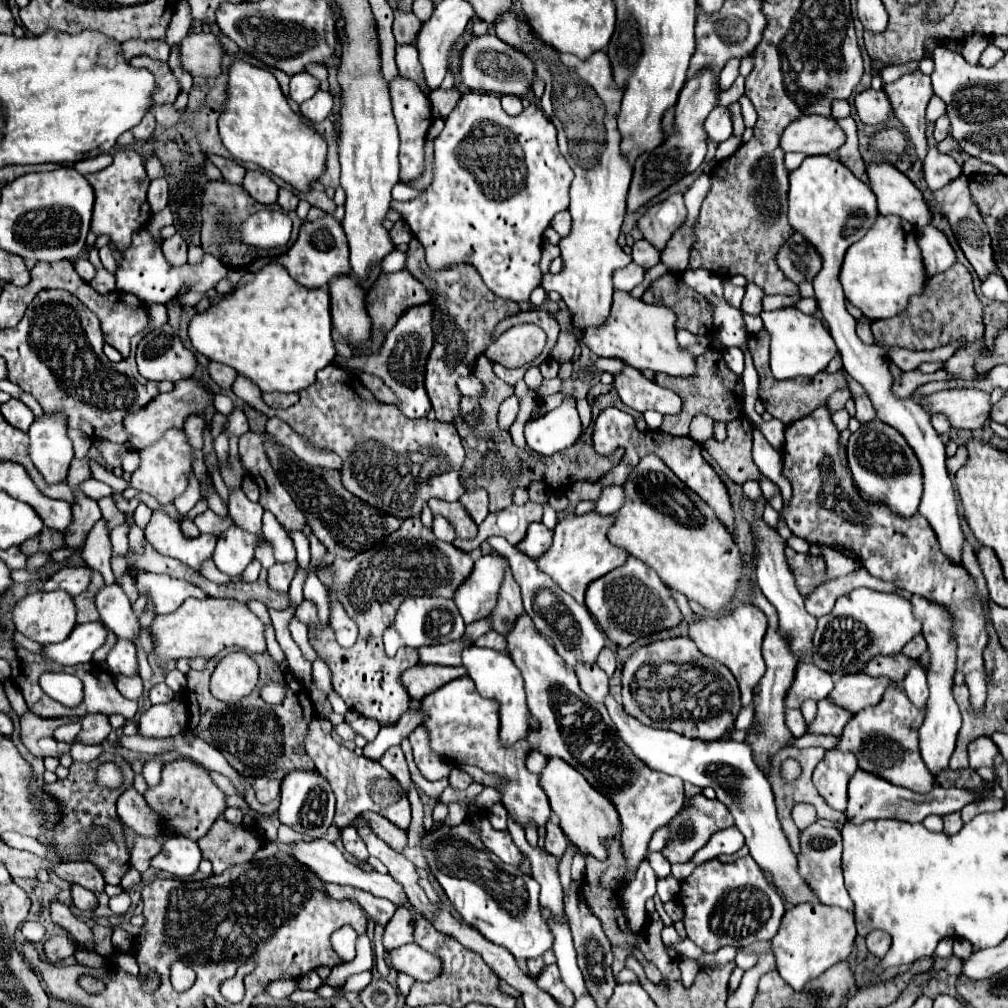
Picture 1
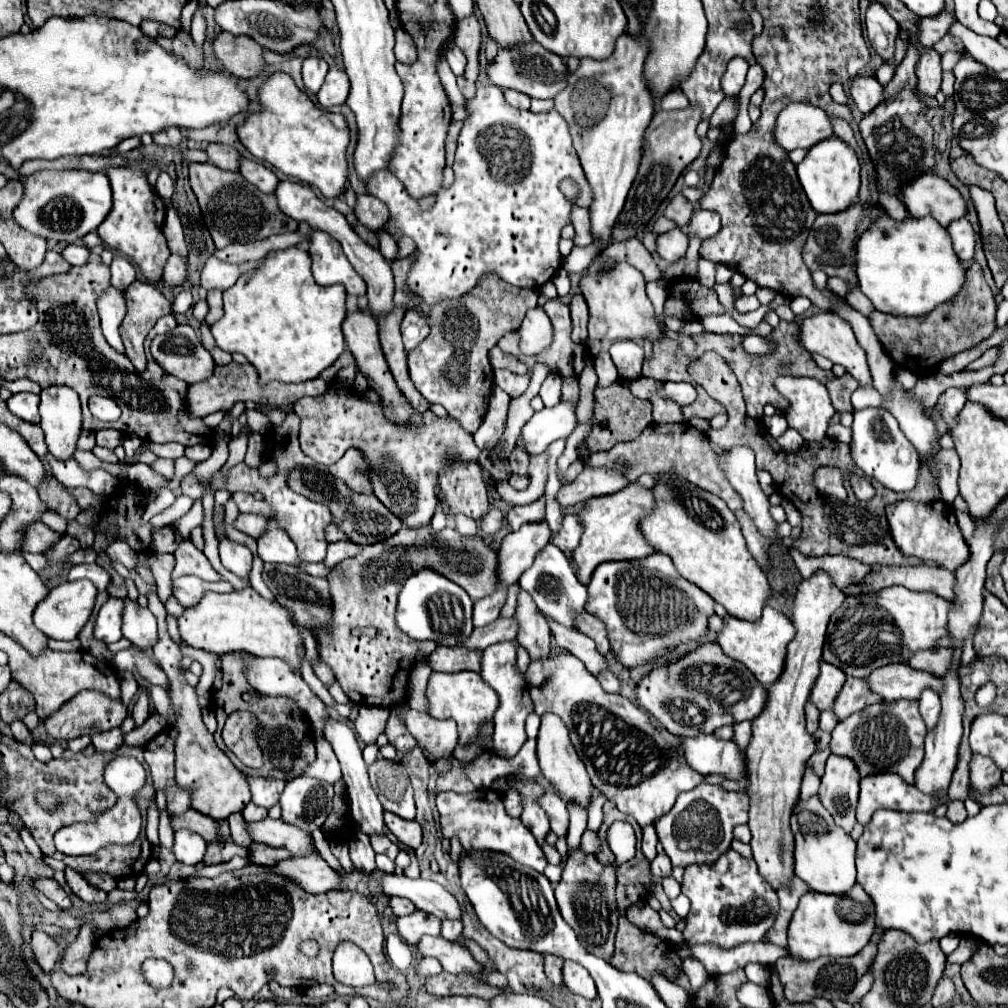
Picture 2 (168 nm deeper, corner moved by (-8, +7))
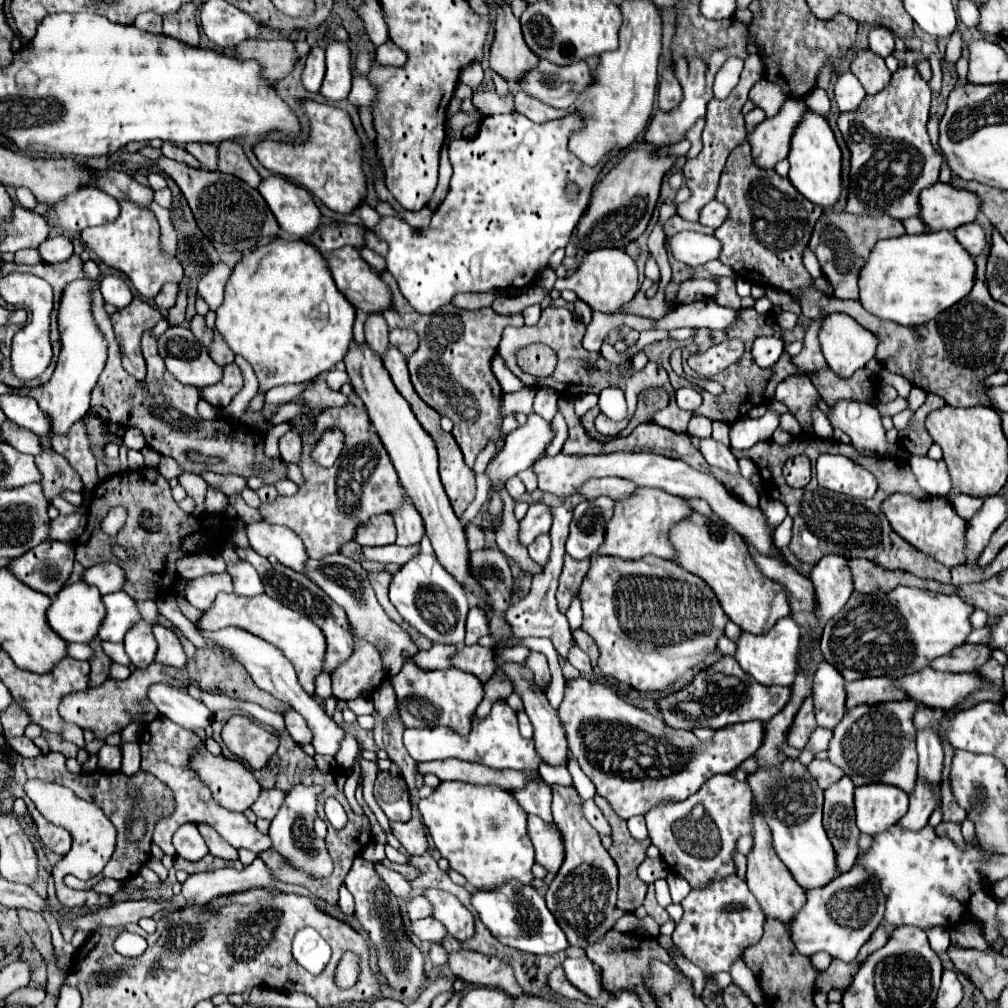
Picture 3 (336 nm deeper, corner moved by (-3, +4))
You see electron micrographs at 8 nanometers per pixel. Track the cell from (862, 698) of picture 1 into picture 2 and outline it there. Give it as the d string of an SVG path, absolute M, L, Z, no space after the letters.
M892 664L892 666L882 666L880 670L874 670L866 682L874 692L878 692L884 700L918 700L920 694L930 688L934 692L942 692L944 682L942 678L914 670L908 664Z

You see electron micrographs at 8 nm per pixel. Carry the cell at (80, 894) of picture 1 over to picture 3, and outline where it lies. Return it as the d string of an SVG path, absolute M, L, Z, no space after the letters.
M27 781L25 785L25 793L27 797L35 803L35 807L39 809L39 813L53 825L65 827L71 837L73 837L73 847L56 865L53 867L53 879L55 879L55 889L57 889L57 897L63 905L67 905L69 909L73 907L102 907L111 902L111 897L105 894L99 894L90 890L69 889L63 883L63 877L66 875L74 875L75 877L95 877L103 871L103 867L107 865L107 861L113 855L113 847L115 847L115 827L111 825L111 821L105 817L105 813L89 801L79 799L75 793L71 793L71 789L63 787L63 785L55 785L55 783L43 783L43 781Z

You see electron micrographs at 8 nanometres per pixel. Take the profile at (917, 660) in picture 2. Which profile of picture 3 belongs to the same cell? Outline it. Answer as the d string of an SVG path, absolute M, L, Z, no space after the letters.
M965 643L959 649L953 649L949 655L943 655L943 657L937 657L935 661L931 661L931 667L937 671L965 673L965 671L975 671L989 657L991 657L991 651L987 647Z

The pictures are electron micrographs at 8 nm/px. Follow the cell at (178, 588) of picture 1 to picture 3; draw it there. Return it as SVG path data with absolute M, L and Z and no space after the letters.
M219 573L219 575L207 575L207 577L199 577L193 581L185 581L183 583L183 597L197 609L205 611L211 607L211 603L215 601L215 597L219 593L233 593L233 585L231 585L231 577L227 573Z

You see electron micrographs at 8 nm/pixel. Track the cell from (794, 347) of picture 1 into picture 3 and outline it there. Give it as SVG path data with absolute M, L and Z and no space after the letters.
M827 315L819 329L819 345L827 359L827 365L839 377L851 377L857 369L863 369L875 355L877 339L873 333L855 323L849 315Z

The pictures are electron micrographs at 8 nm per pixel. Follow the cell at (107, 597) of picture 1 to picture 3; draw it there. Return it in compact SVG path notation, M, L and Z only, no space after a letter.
M145 619L137 621L137 625L133 625L127 631L123 643L125 643L125 651L135 667L145 669L153 661L155 651L157 651L157 641L151 633L151 625Z

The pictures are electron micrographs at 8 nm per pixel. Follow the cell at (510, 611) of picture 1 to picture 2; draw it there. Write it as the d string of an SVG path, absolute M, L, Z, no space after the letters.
M520 590L516 620L520 624L518 630L518 644L524 646L532 660L544 660L550 654L550 630L544 616L536 612L536 604L532 602L530 594Z

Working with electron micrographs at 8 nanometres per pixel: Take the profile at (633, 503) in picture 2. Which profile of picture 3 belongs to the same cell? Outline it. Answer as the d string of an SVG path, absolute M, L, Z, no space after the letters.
M637 487L631 497L623 497L615 501L613 517L607 521L605 541L595 551L595 555L613 555L621 559L641 559L645 555L655 555L661 559L673 559L673 547L667 539L669 529L685 519L691 513L691 507L675 495L669 495L663 489L647 489Z

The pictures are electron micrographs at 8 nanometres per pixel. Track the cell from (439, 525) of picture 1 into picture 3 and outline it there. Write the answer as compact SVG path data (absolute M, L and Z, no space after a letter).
M473 523L465 525L465 537L467 537L467 545L469 545L471 551L475 551L475 549L483 549L483 547L485 547L481 527L477 527L477 525L473 525Z

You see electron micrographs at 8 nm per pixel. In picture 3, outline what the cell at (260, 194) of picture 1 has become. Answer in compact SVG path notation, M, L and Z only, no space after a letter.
M223 141L219 145L219 171L231 173L251 187L259 187L261 177L245 157L243 149L235 141Z

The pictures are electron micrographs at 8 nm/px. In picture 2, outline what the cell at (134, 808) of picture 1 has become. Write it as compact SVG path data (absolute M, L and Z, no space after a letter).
M188 810L188 812L182 814L182 816L174 816L174 818L170 820L170 824L172 824L174 830L180 830L180 828L194 830L194 832L198 832L202 838L206 838L208 842L218 842L218 844L222 842L222 840L220 840L220 834L218 834L218 824L216 824L216 820L210 818L210 816L200 814L198 810Z

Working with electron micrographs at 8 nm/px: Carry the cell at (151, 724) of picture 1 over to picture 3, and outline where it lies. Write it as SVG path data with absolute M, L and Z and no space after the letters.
M105 743L99 749L99 765L97 767L105 773L117 773L121 769L121 749Z

